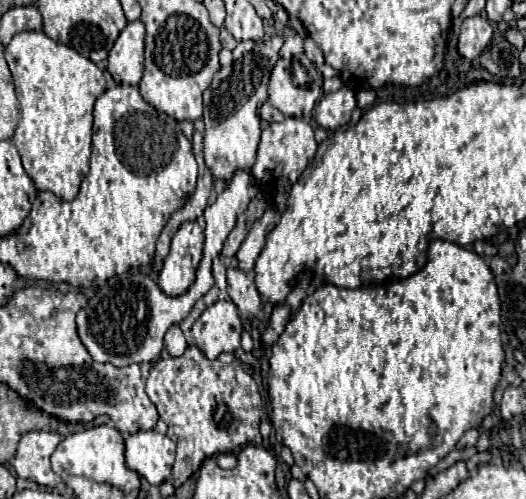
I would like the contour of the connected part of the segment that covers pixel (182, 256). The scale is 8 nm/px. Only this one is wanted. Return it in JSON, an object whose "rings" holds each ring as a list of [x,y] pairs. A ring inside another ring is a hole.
{"rings":[[[196,220],[184,222],[172,238],[168,256],[158,274],[158,286],[168,296],[178,296],[194,282],[196,268],[202,258],[204,230]]]}

